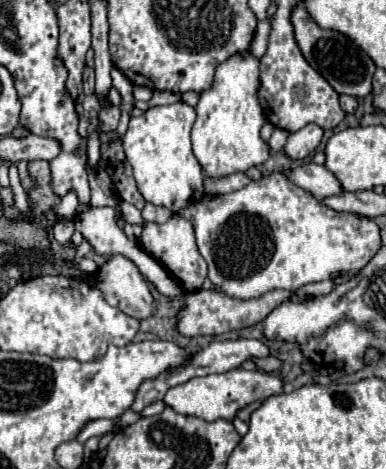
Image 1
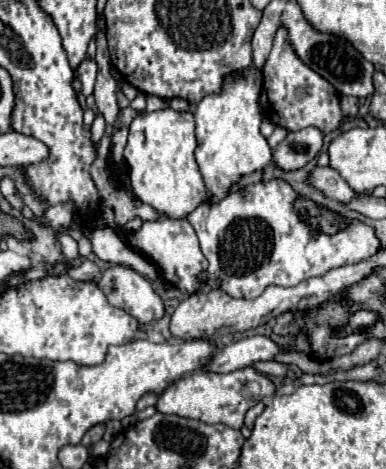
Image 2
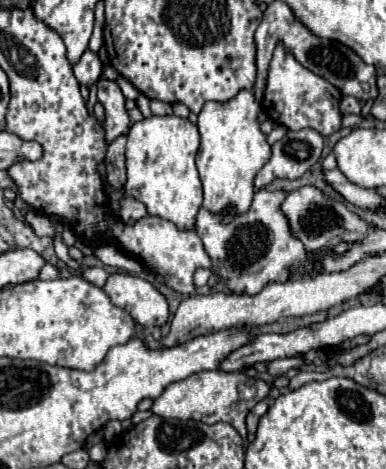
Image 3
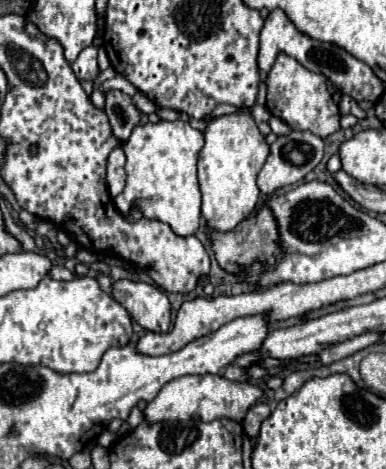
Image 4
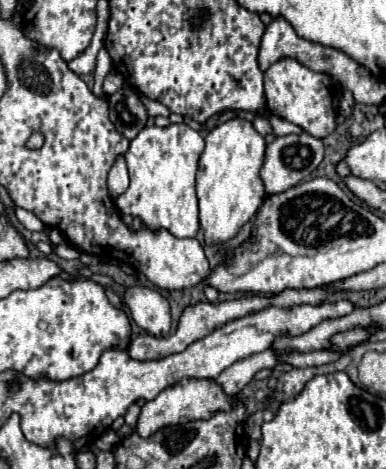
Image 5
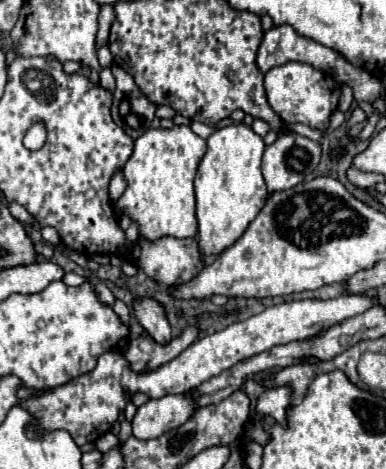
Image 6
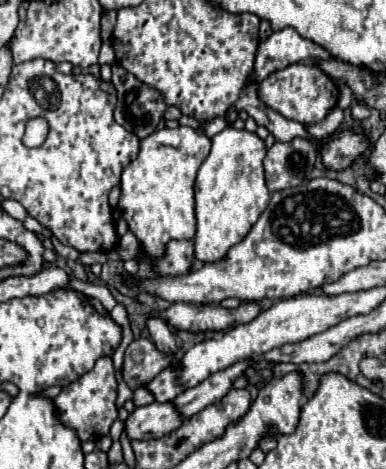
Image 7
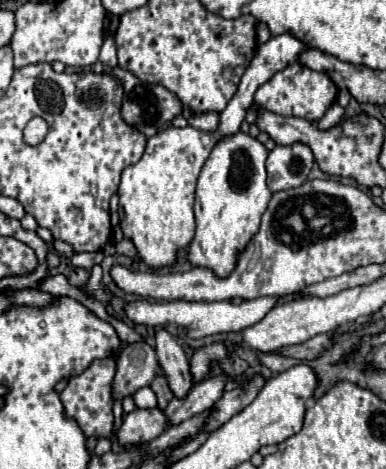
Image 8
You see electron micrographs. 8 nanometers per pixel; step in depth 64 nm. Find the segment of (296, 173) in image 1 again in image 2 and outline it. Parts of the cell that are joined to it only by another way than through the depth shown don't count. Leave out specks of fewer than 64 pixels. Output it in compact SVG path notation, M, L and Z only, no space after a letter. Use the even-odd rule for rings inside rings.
M316 166L316 170L310 174L310 184L316 186L316 188L320 188L328 198L334 198L334 200L340 200L340 202L352 202L352 200L356 200L358 196L362 196L362 194L354 192L354 190L348 186L348 182L346 182L334 168L320 168L320 166Z

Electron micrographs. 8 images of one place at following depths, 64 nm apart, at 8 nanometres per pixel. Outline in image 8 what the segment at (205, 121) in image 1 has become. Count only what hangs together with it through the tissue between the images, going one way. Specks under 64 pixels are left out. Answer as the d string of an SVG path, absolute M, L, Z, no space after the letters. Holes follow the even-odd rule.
M244 132L216 144L200 172L196 188L196 236L186 254L192 266L208 268L218 278L228 278L234 272L238 256L258 234L264 208L272 198L266 186L266 158L264 144Z

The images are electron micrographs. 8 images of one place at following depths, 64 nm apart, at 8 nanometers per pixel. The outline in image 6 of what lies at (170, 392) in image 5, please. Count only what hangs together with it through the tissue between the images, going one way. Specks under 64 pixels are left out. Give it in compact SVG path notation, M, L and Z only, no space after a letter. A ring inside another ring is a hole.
M164 396L142 404L132 420L132 434L138 440L150 440L164 432L182 426L194 414L194 404L188 396Z

